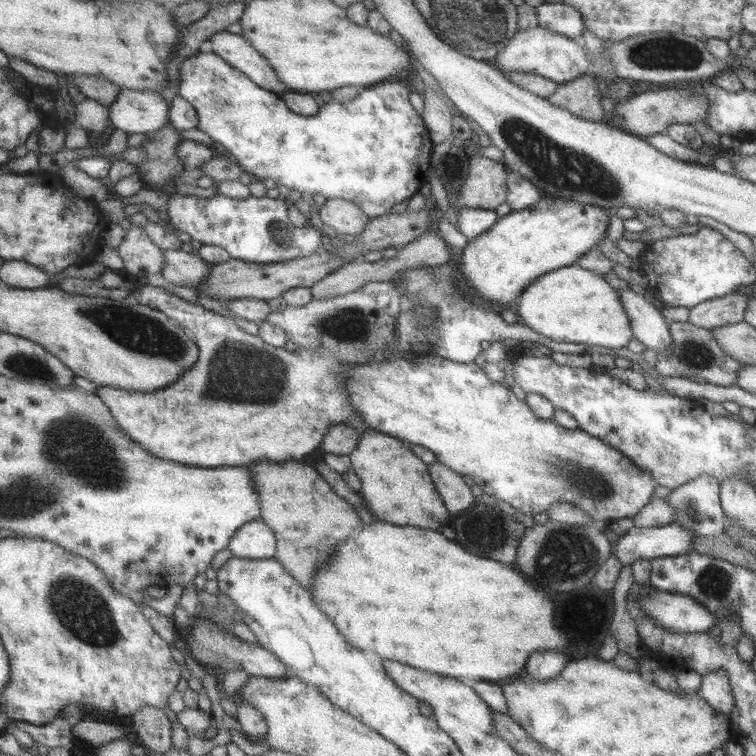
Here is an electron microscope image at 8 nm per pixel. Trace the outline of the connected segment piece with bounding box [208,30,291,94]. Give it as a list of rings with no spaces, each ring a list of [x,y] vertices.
[[[229,31],[212,37],[208,48],[249,75],[260,86],[285,94],[291,88],[278,76],[271,62],[243,34]]]

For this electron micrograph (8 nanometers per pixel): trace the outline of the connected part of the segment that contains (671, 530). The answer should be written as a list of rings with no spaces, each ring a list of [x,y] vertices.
[[[677,522],[654,528],[632,528],[611,546],[613,554],[623,565],[635,560],[686,554],[691,550],[695,532]]]

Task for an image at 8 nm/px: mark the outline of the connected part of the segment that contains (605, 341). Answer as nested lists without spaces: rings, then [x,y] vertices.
[[[576,264],[558,267],[538,277],[514,302],[521,322],[539,333],[544,341],[582,343],[618,350],[635,336],[616,288],[601,275]]]

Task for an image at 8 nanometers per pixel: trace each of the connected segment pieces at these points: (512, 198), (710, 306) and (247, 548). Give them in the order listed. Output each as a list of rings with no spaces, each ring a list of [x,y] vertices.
[[[514,171],[507,173],[507,197],[505,202],[513,211],[524,210],[535,204],[539,204],[544,197],[540,190],[531,180],[524,178]]]
[[[737,294],[736,296],[716,297],[697,304],[687,320],[694,326],[715,327],[722,323],[737,323],[743,320],[745,310],[749,306],[750,296]]]
[[[263,518],[254,520],[234,535],[231,549],[245,559],[274,558],[279,551],[277,531]]]

